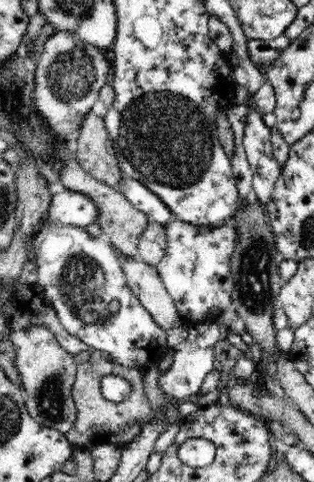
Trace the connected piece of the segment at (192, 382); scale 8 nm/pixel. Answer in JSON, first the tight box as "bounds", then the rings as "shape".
{"bounds":[158,315,224,399],"shape":[[[219,315],[214,317],[214,319],[214,321],[209,319],[198,323],[198,325],[187,327],[188,339],[184,348],[174,353],[174,361],[165,372],[159,371],[158,383],[160,389],[169,399],[186,399],[190,395],[197,395],[202,383],[204,383],[204,378],[214,369],[214,345],[224,338]]]}

